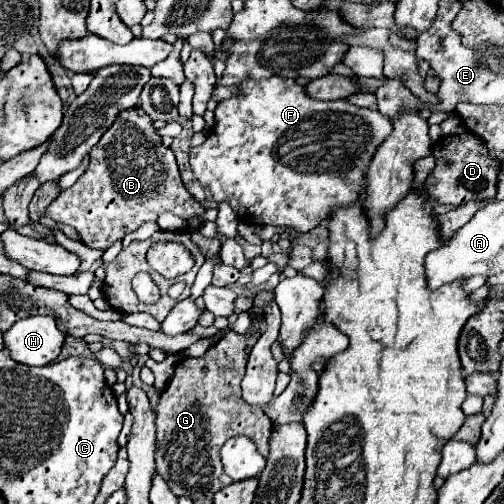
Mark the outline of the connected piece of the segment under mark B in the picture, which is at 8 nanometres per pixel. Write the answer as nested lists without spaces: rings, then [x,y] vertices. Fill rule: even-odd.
[[[128,108],[120,112],[120,116],[116,116],[114,124],[104,132],[100,142],[92,148],[86,172],[76,180],[74,186],[62,190],[60,196],[46,208],[46,214],[52,220],[56,220],[58,224],[74,226],[82,234],[84,244],[98,250],[110,248],[114,242],[122,240],[130,232],[136,232],[146,222],[156,222],[160,212],[172,212],[182,220],[190,222],[192,218],[202,216],[204,208],[184,188],[174,152],[162,144],[162,136],[156,134],[152,120],[140,108]]]

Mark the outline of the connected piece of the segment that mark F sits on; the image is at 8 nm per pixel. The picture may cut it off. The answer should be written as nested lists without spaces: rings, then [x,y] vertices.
[[[272,76],[268,80],[244,80],[244,84],[240,84],[240,96],[230,96],[228,100],[218,102],[214,114],[216,114],[216,122],[214,128],[208,132],[204,144],[192,148],[190,152],[190,166],[194,176],[198,178],[198,182],[210,190],[214,202],[228,202],[232,206],[232,210],[236,212],[240,222],[250,220],[250,223],[256,225],[273,225],[273,226],[290,226],[296,228],[298,232],[310,232],[312,228],[316,228],[322,220],[330,218],[330,212],[334,212],[336,206],[340,208],[348,208],[352,204],[356,204],[360,200],[360,194],[364,190],[364,174],[372,162],[372,156],[376,154],[376,148],[380,148],[380,144],[392,134],[392,120],[384,114],[380,114],[378,110],[372,108],[360,108],[354,106],[346,100],[330,100],[330,102],[318,102],[312,100],[308,96],[304,96],[304,88],[294,84],[292,78],[284,78],[284,76]]]

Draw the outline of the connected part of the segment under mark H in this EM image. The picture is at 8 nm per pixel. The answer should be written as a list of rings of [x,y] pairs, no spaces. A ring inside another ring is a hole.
[[[28,316],[4,332],[4,346],[10,350],[12,360],[28,366],[54,362],[64,340],[66,336],[52,316]]]

